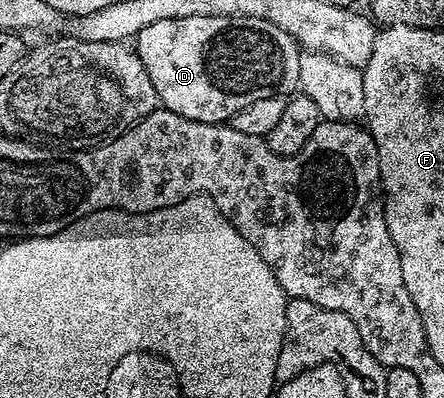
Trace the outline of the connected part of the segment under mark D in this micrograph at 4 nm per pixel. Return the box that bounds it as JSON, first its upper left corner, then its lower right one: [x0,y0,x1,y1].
[136,16,300,124]

